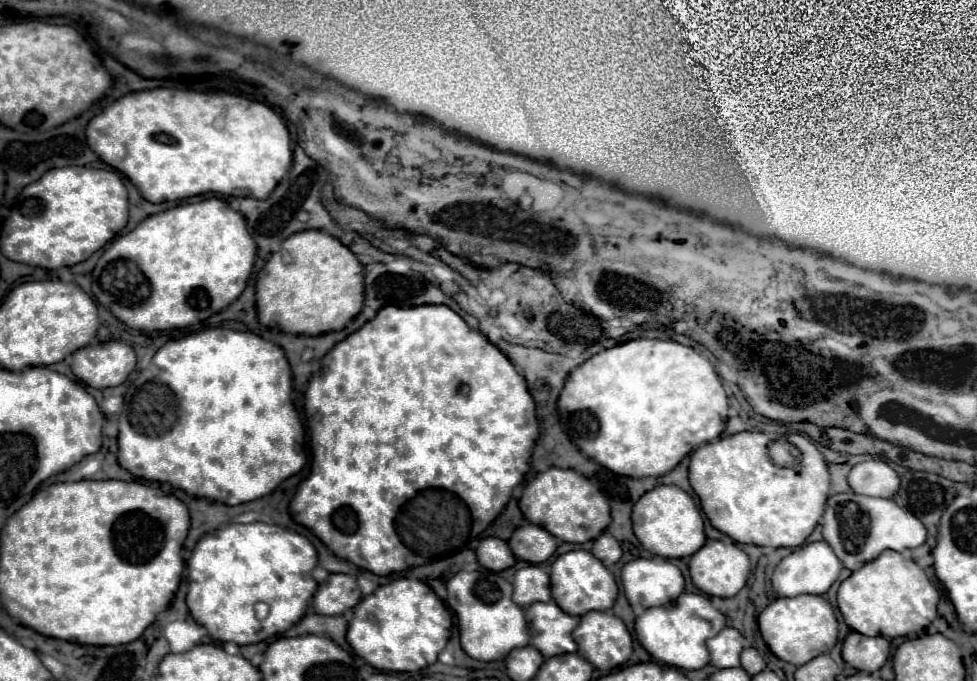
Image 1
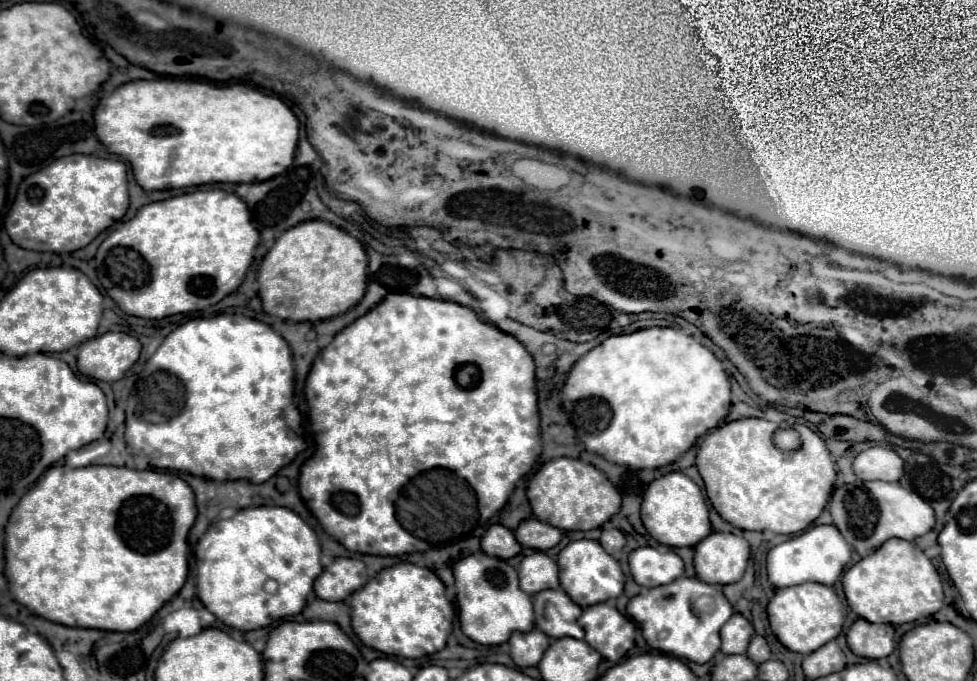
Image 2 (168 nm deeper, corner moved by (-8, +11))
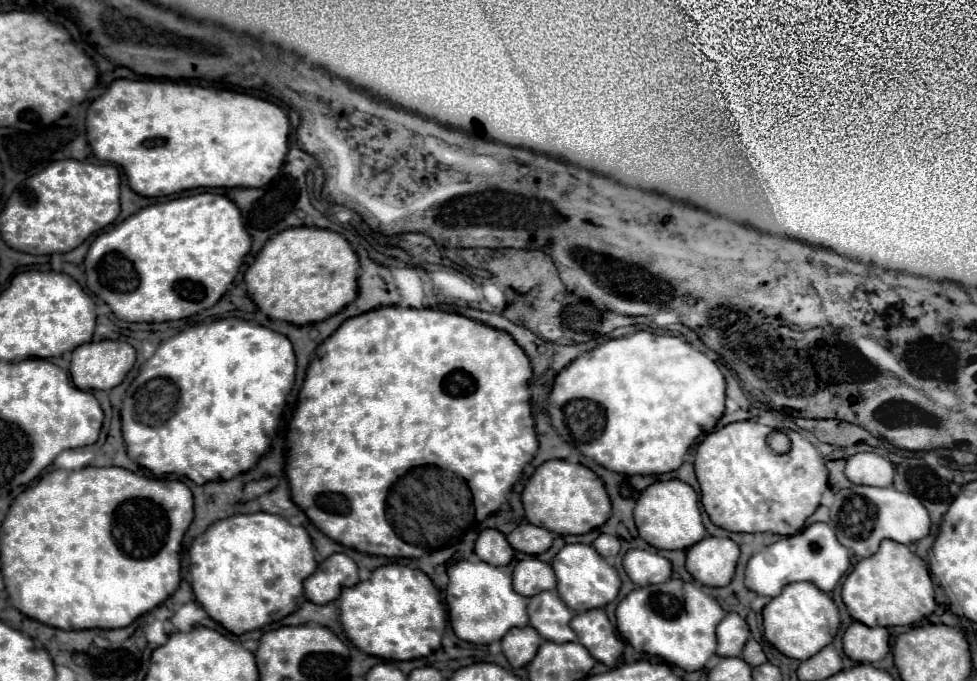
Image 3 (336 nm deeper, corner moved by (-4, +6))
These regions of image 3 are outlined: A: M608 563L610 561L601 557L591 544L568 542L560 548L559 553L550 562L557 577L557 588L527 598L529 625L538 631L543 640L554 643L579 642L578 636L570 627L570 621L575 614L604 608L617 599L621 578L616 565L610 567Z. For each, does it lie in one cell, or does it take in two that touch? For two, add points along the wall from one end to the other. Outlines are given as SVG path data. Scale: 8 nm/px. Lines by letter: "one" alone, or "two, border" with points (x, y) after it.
A: two, border (556, 589), (559, 598), (575, 613)

